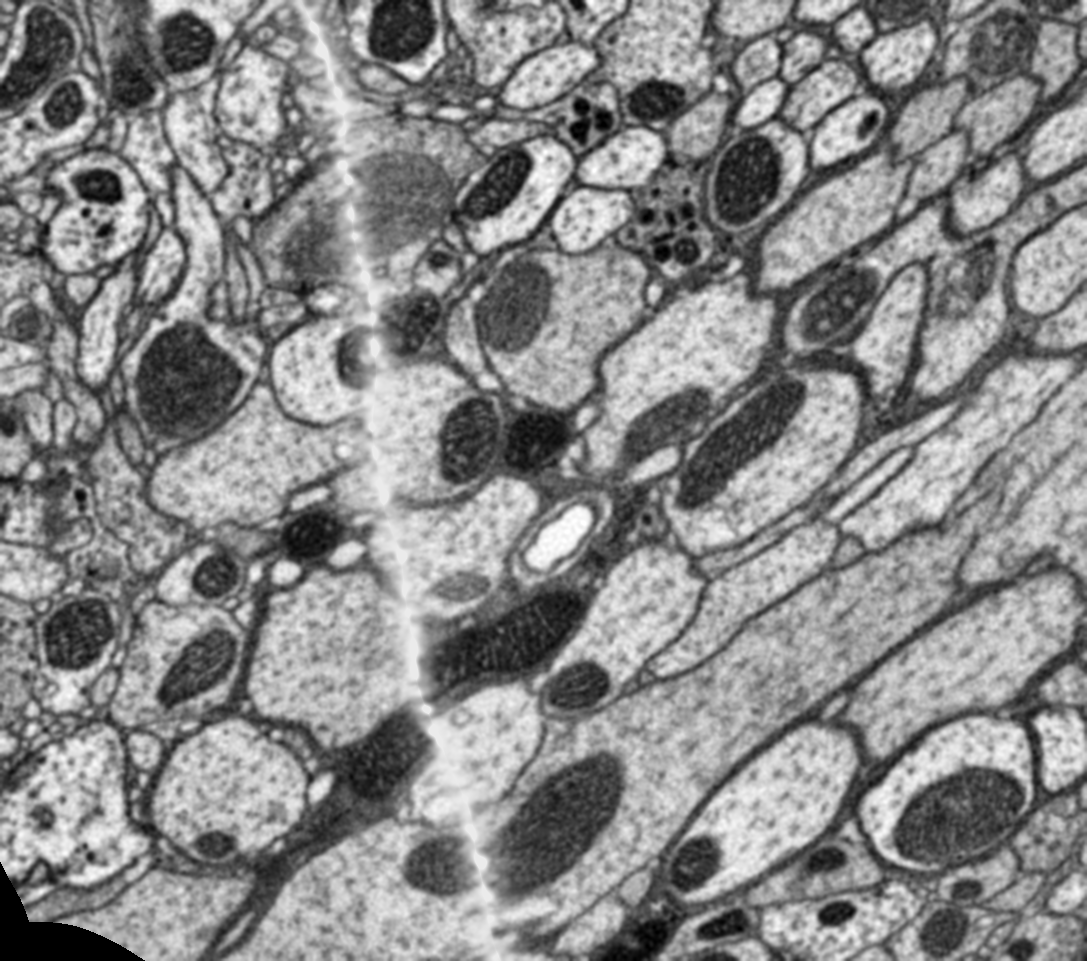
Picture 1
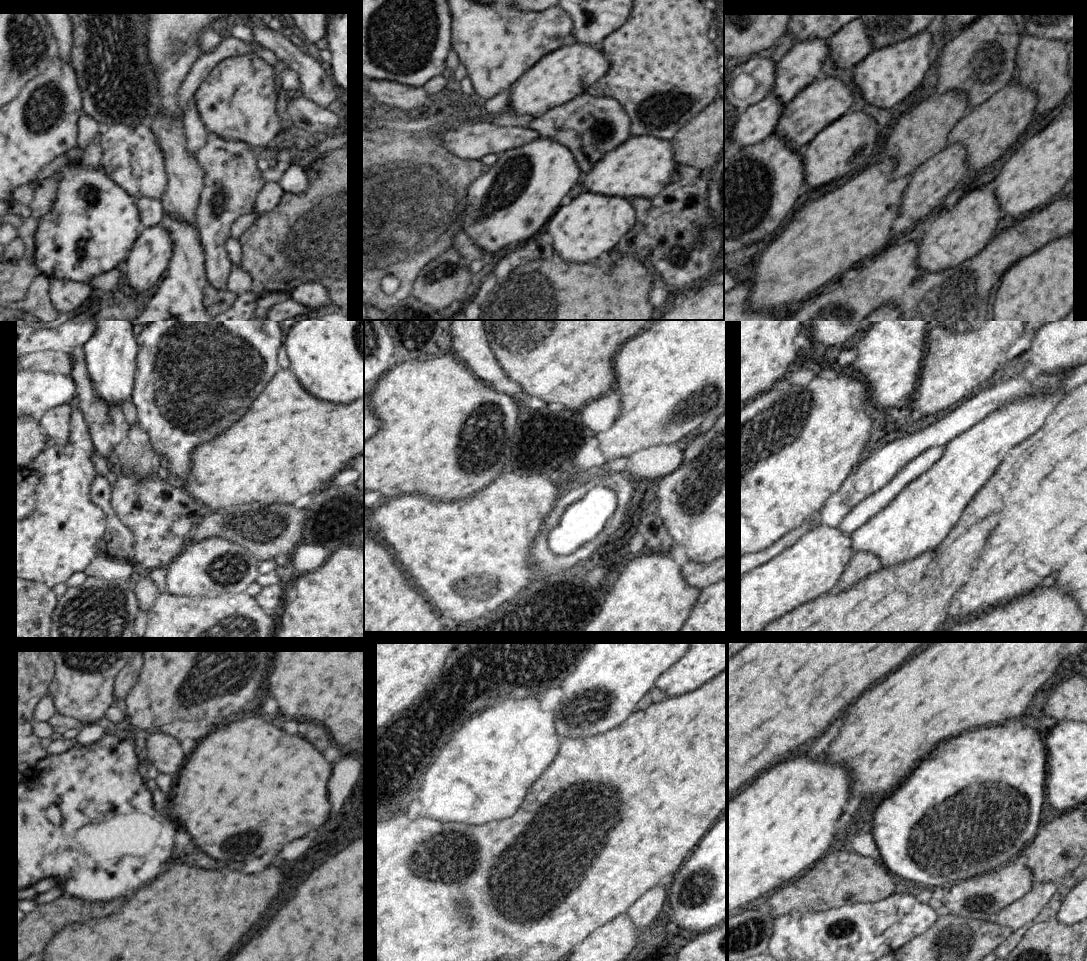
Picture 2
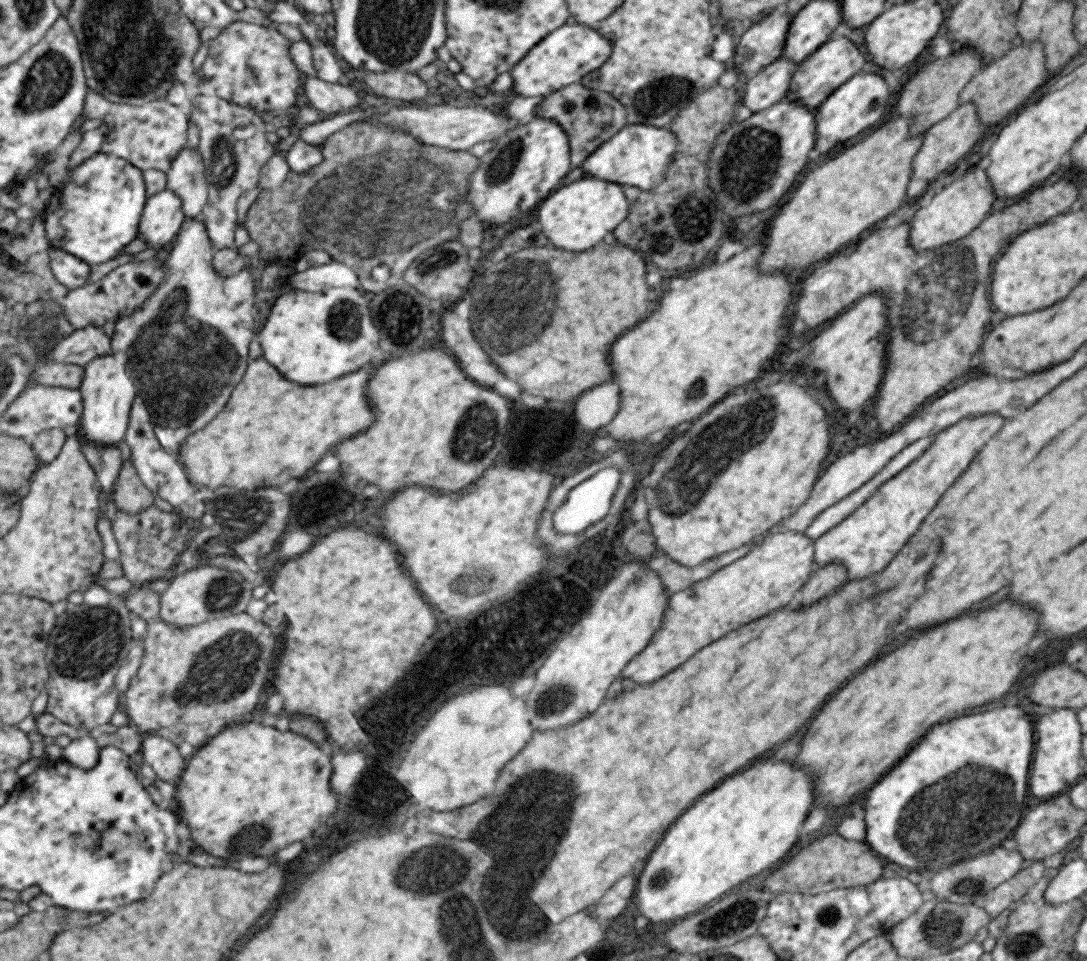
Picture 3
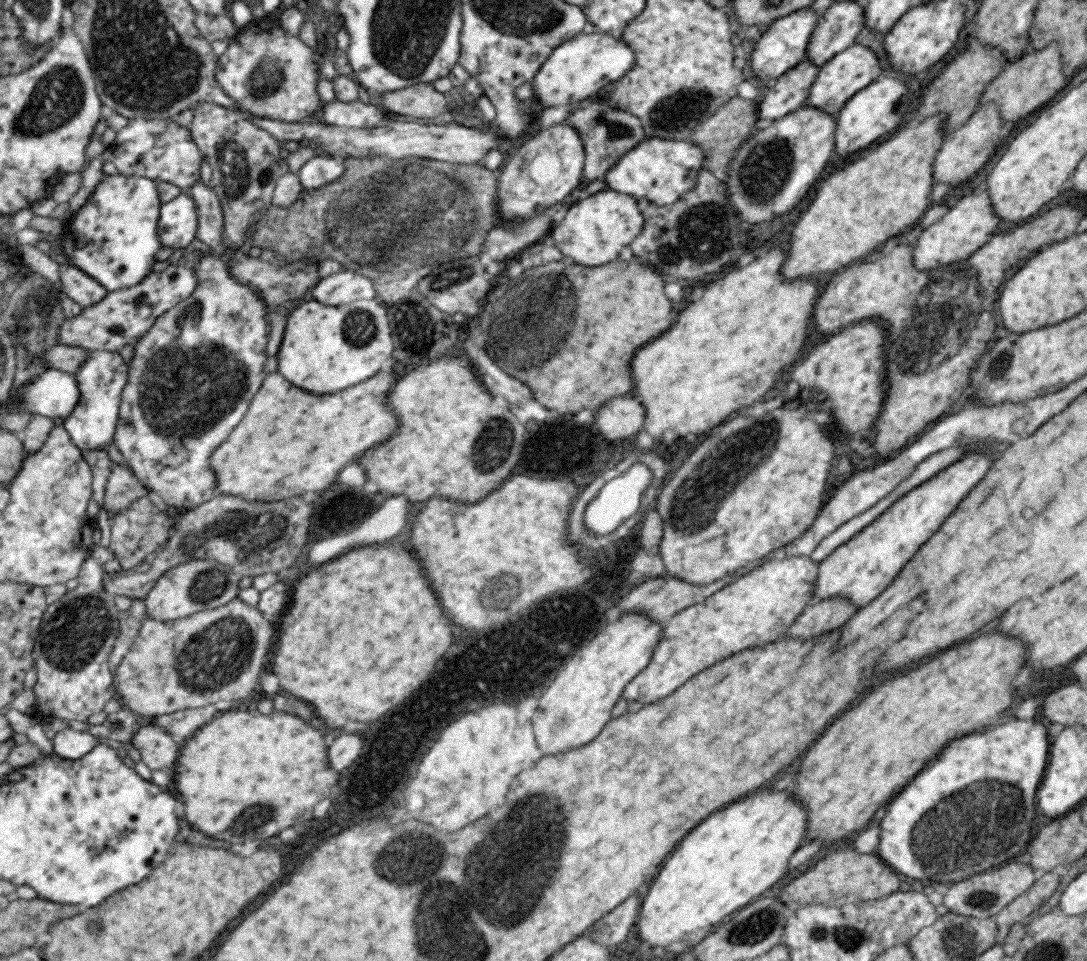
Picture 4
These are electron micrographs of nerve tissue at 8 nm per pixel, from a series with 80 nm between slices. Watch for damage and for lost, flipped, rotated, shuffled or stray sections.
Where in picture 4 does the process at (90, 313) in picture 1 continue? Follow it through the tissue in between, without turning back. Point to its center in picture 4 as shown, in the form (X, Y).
(94, 425)

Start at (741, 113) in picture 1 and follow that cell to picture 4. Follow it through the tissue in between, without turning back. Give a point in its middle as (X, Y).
(791, 90)

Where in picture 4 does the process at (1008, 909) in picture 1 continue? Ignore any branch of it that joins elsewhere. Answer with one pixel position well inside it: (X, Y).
(1046, 884)

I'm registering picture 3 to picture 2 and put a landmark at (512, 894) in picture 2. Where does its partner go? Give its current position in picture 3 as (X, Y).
(510, 906)

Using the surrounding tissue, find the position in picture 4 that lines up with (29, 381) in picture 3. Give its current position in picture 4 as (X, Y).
(17, 367)

